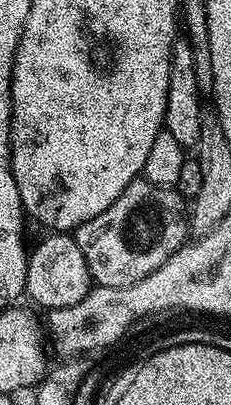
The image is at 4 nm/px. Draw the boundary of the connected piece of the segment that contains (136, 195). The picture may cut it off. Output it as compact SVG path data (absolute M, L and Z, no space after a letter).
M137 178L114 198L114 206L77 228L74 237L85 255L89 274L101 288L131 286L158 270L190 236L186 204L175 188L159 188Z

